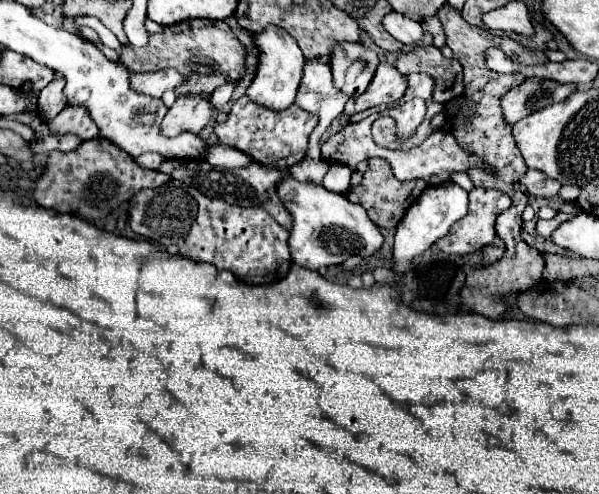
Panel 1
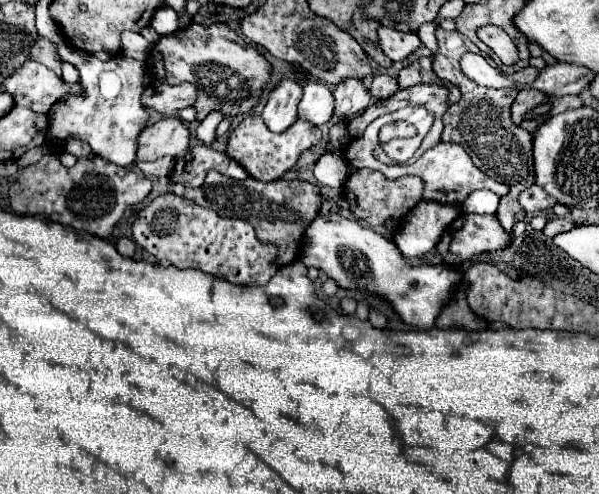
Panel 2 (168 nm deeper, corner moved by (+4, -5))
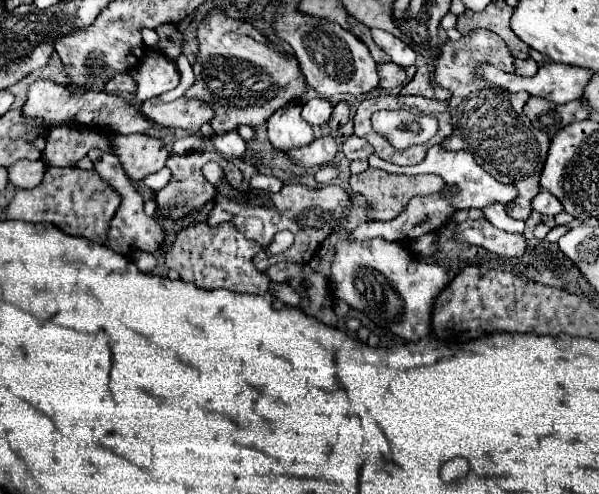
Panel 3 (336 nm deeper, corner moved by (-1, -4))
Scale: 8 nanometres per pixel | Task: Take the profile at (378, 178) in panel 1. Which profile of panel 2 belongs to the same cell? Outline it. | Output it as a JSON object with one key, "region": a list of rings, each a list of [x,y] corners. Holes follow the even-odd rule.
{"region":[[[363,168],[363,170],[355,170],[343,188],[345,188],[345,198],[349,202],[349,210],[353,212],[353,216],[371,228],[379,228],[383,226],[387,218],[407,216],[421,202],[423,180],[417,176],[403,176],[397,180],[387,180],[381,172]]]}

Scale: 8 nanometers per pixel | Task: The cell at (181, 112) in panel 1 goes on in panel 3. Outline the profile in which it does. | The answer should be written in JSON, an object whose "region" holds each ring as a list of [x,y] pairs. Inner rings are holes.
{"region":[[[132,133],[114,137],[116,155],[130,179],[144,179],[164,167],[168,159],[166,143],[152,135]]]}

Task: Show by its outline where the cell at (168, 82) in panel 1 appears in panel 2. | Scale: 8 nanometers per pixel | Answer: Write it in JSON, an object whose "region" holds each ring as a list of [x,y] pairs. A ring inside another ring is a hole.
{"region":[[[153,82],[145,88],[141,96],[141,104],[145,108],[151,108],[163,116],[175,116],[179,110],[193,106],[197,100],[197,88],[189,82],[183,82],[179,86]]]}

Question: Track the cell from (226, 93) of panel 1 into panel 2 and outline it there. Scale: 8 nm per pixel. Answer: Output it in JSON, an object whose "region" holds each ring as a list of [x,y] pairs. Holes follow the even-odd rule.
{"region":[[[213,112],[213,114],[209,114],[209,118],[205,118],[201,124],[199,124],[199,128],[197,128],[197,132],[195,132],[195,136],[203,142],[203,144],[211,144],[215,138],[217,138],[217,134],[215,134],[215,130],[217,130],[217,126],[219,126],[219,122],[221,122],[223,118],[221,118],[221,114],[217,114],[217,112]]]}

